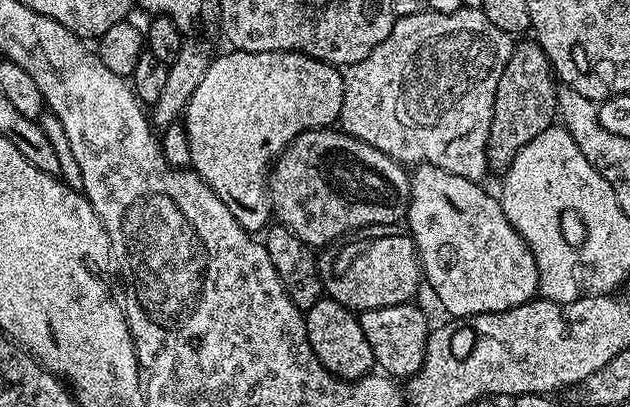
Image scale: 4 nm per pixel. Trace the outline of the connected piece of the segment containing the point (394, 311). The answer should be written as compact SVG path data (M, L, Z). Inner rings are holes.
M410 301L387 305L383 309L367 309L359 315L363 337L367 337L367 345L371 345L374 364L384 374L401 381L408 381L423 365L425 346L431 330L428 317L415 304Z

